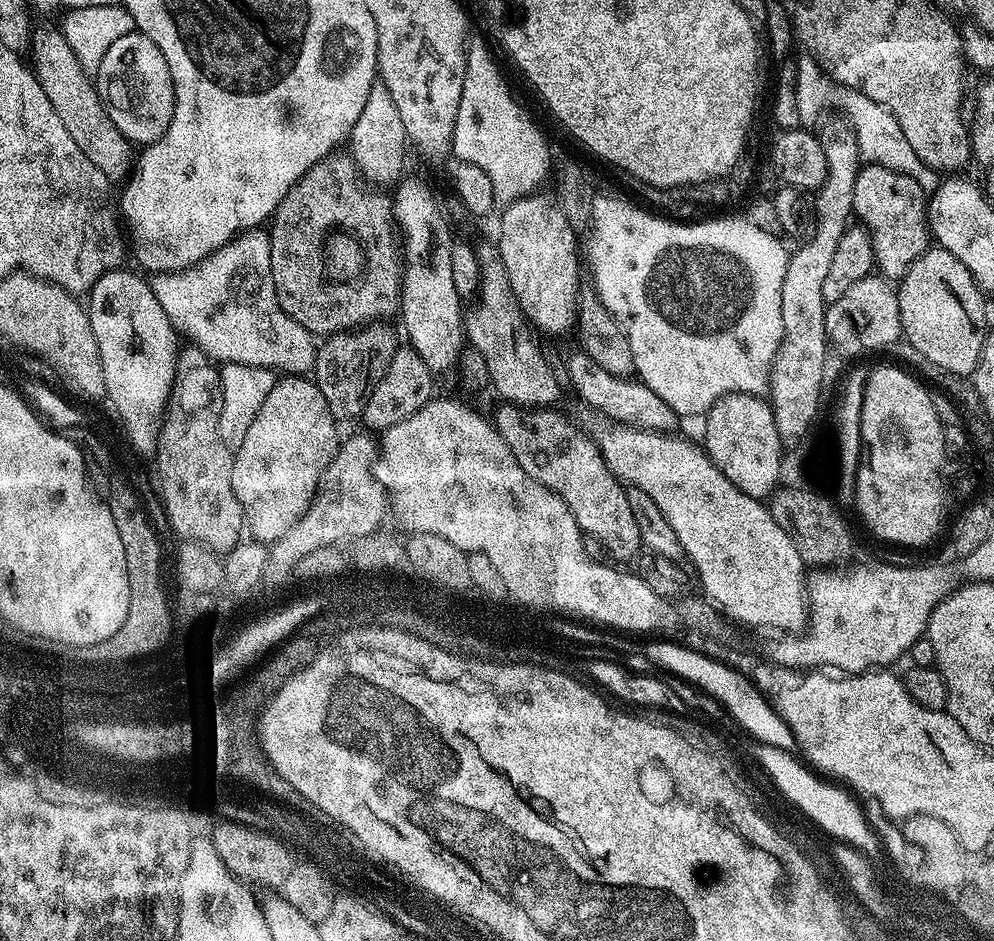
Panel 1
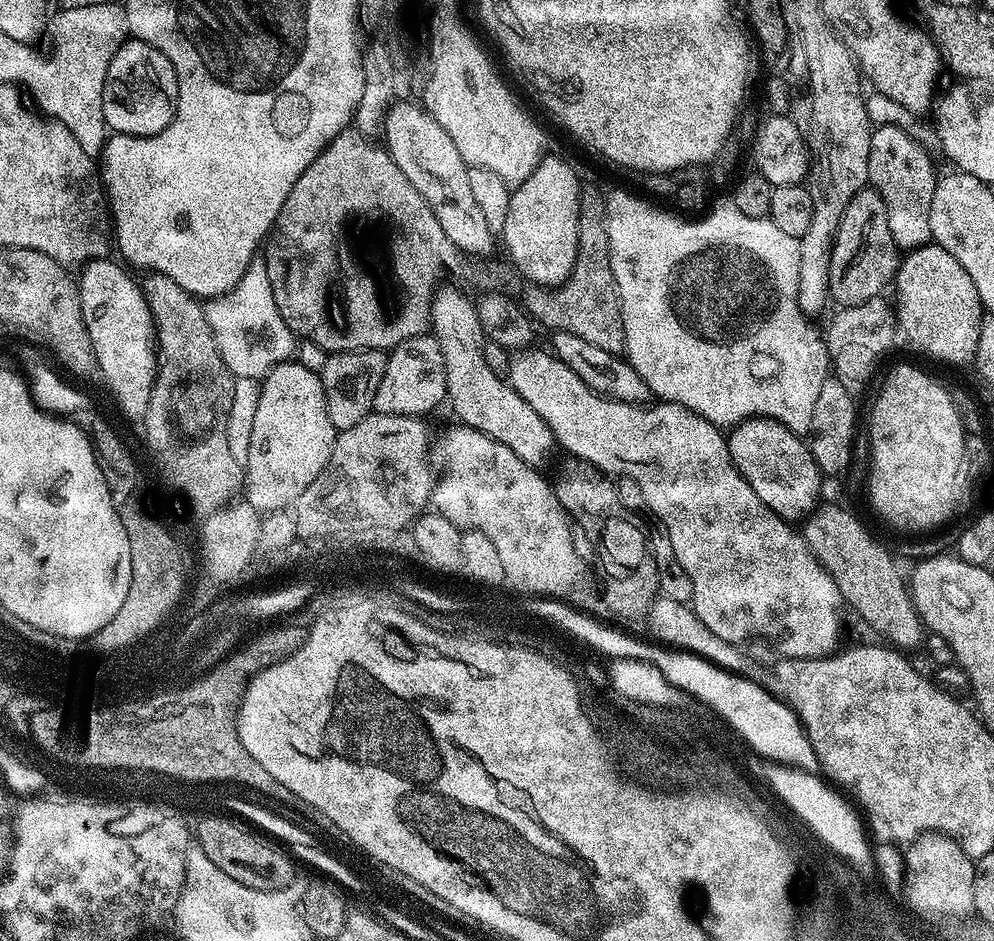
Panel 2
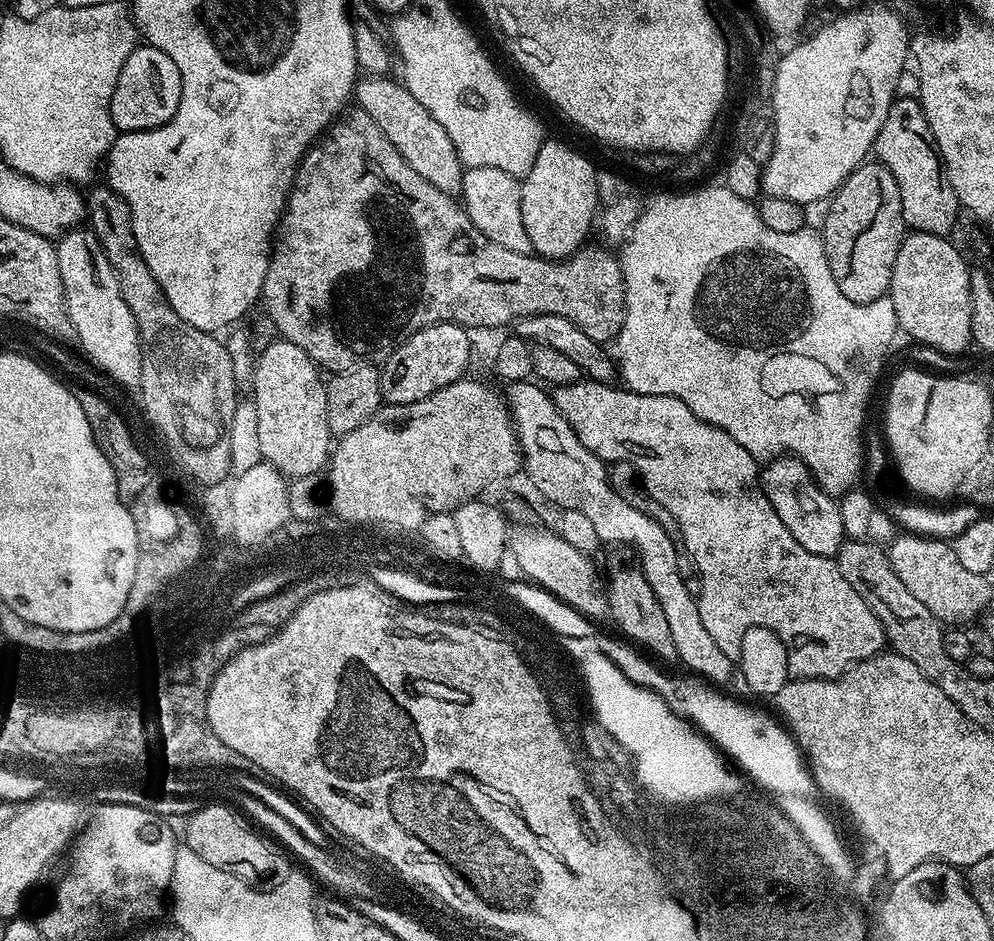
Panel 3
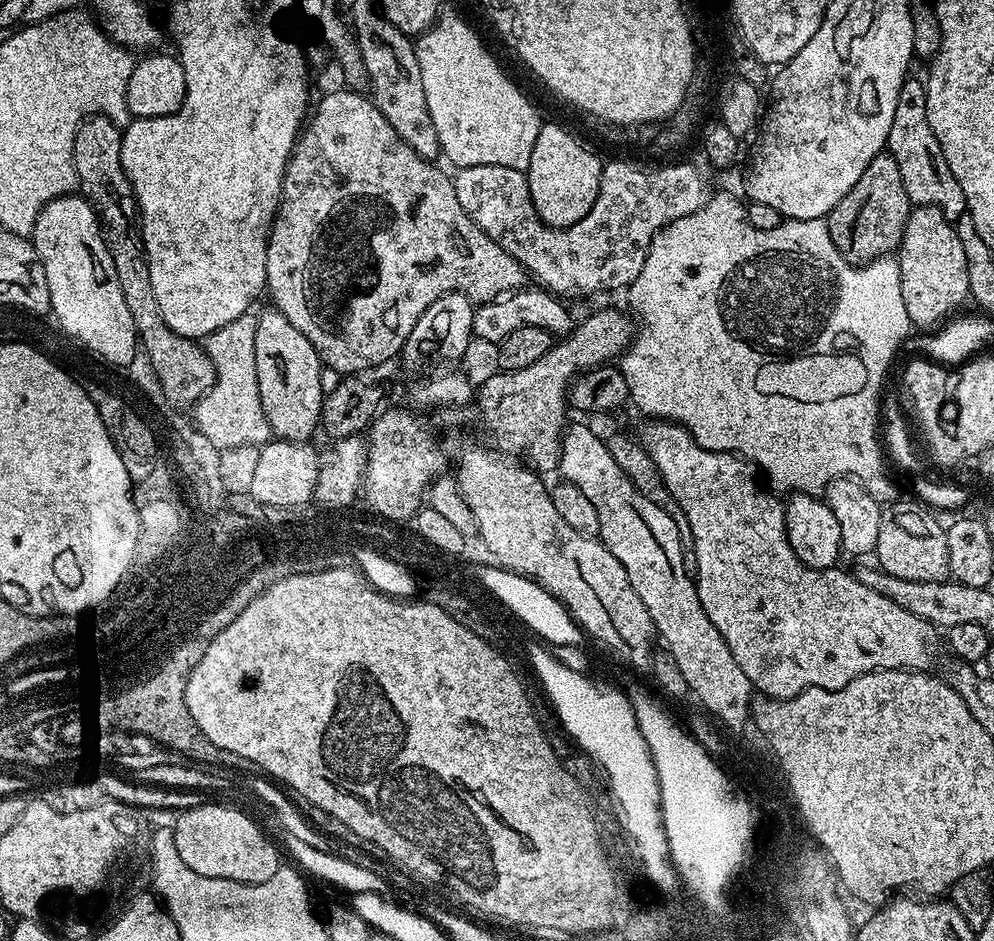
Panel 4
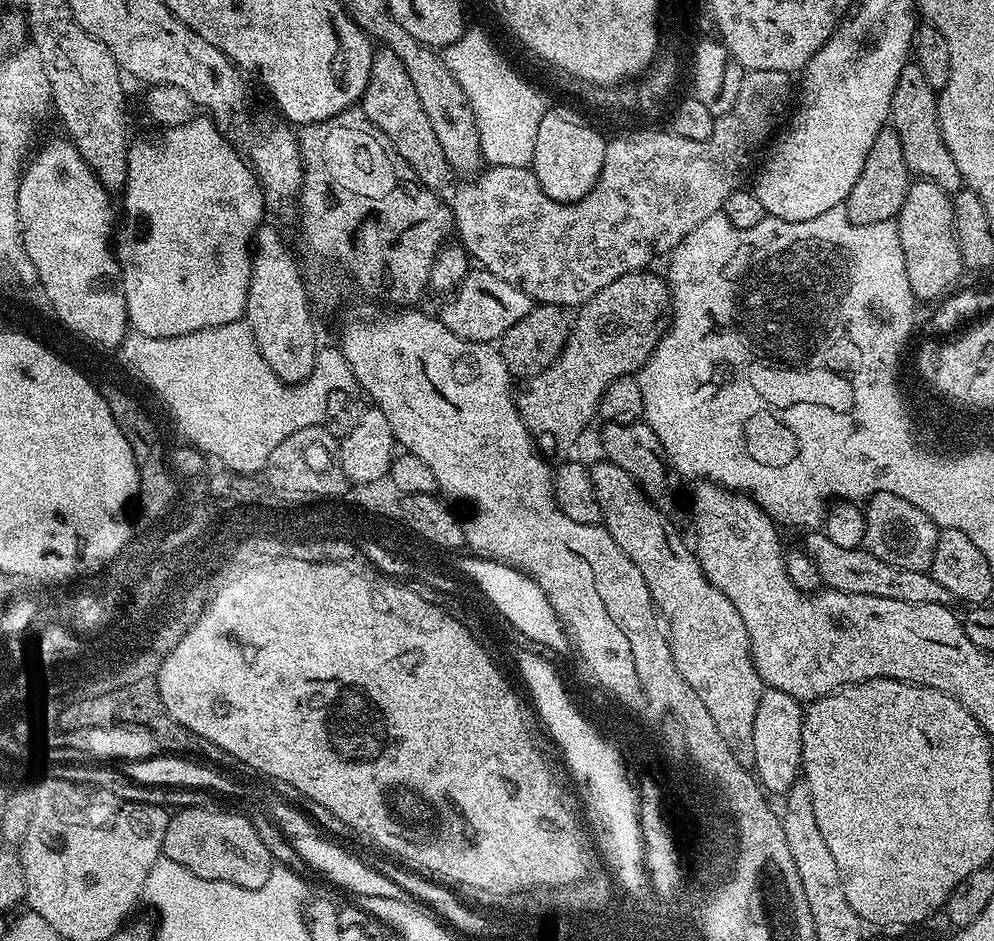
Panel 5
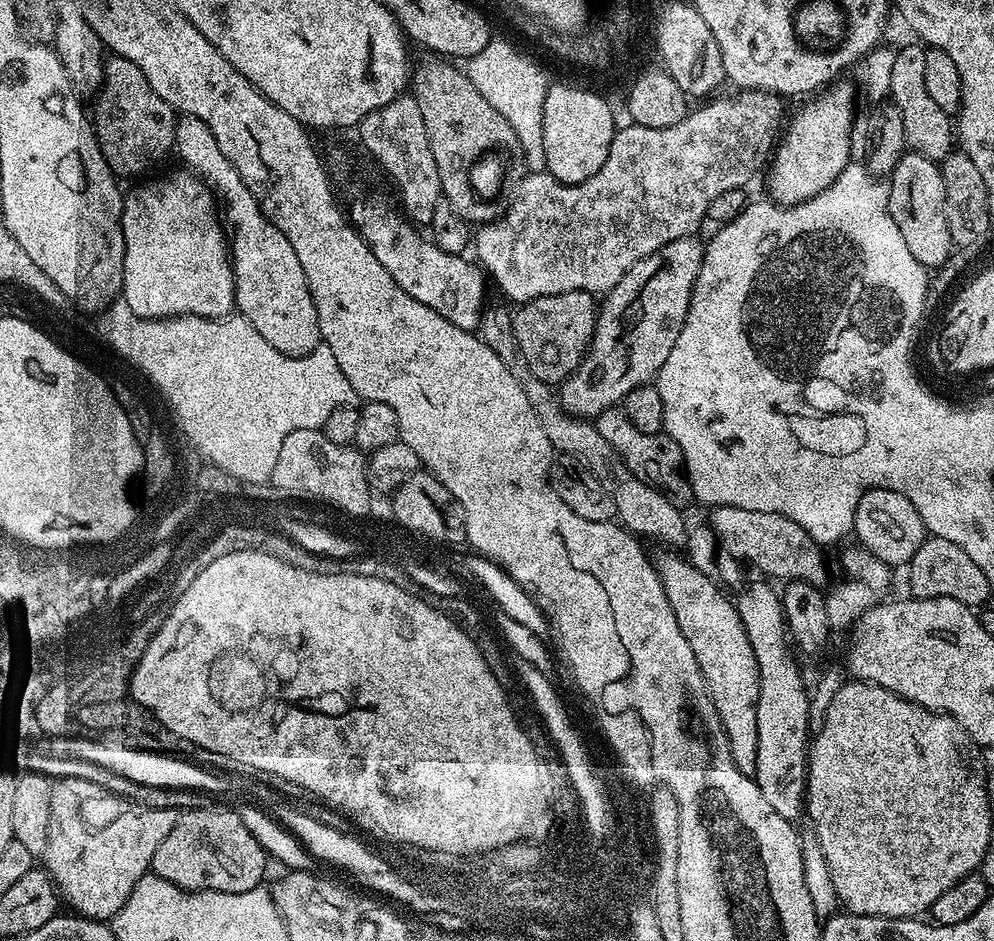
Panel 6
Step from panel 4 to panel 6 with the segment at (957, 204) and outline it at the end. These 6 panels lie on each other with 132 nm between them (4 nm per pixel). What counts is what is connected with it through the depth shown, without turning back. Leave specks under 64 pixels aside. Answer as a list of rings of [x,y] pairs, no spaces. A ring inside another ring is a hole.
[[[911,42],[905,48],[896,48],[894,66],[891,68],[888,96],[902,114],[902,127],[906,129],[906,142],[913,152],[937,162],[954,151],[954,120],[946,115],[926,91],[926,48],[923,43]]]

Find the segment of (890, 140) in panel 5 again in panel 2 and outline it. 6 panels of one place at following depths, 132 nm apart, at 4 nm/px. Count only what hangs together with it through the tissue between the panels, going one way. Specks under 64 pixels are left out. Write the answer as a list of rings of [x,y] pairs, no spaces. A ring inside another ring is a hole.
[[[866,186],[846,206],[842,222],[832,237],[832,253],[828,267],[828,295],[837,300],[841,309],[856,307],[879,297],[883,288],[893,283],[902,259],[896,247],[894,234],[890,234],[890,218],[886,202],[871,186]]]

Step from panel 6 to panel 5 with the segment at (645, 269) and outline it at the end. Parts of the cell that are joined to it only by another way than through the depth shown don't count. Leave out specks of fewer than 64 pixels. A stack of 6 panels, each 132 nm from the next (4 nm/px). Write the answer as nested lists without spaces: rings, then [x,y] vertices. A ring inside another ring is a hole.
[[[641,270],[618,278],[618,282],[610,282],[606,290],[594,294],[594,298],[579,305],[577,312],[580,313],[571,321],[568,341],[560,357],[549,368],[542,370],[542,374],[527,377],[525,384],[528,385],[521,392],[519,389],[516,396],[516,406],[520,410],[522,422],[528,427],[537,448],[541,453],[553,452],[560,456],[556,458],[567,457],[567,452],[587,430],[588,423],[597,419],[600,399],[609,386],[618,378],[639,372],[648,361],[672,323],[672,293],[668,291],[668,281],[663,275],[655,276],[652,270]]]

